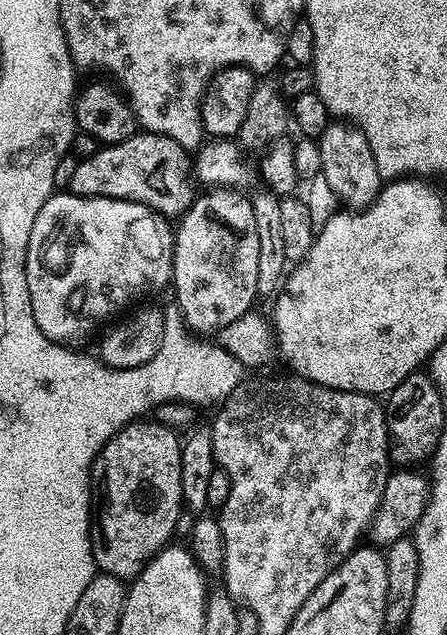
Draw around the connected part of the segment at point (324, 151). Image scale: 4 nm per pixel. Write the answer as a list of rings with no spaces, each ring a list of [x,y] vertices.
[[[332,122],[318,136],[317,143],[323,168],[321,175],[329,182],[340,205],[351,210],[370,208],[372,202],[379,197],[379,189],[383,187],[385,181],[379,177],[377,162],[373,158],[373,150],[369,150],[365,134],[350,123]]]

